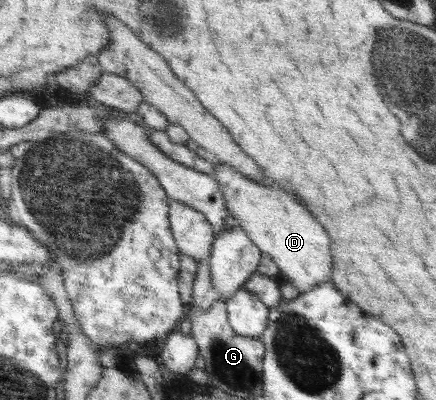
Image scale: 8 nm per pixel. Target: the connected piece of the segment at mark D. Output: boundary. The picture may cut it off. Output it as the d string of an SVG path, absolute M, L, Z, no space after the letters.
M221 162L216 164L211 176L218 182L228 213L236 218L238 226L249 235L255 246L278 264L289 284L304 293L321 282L329 282L331 240L293 194L283 192L277 184L254 181Z

